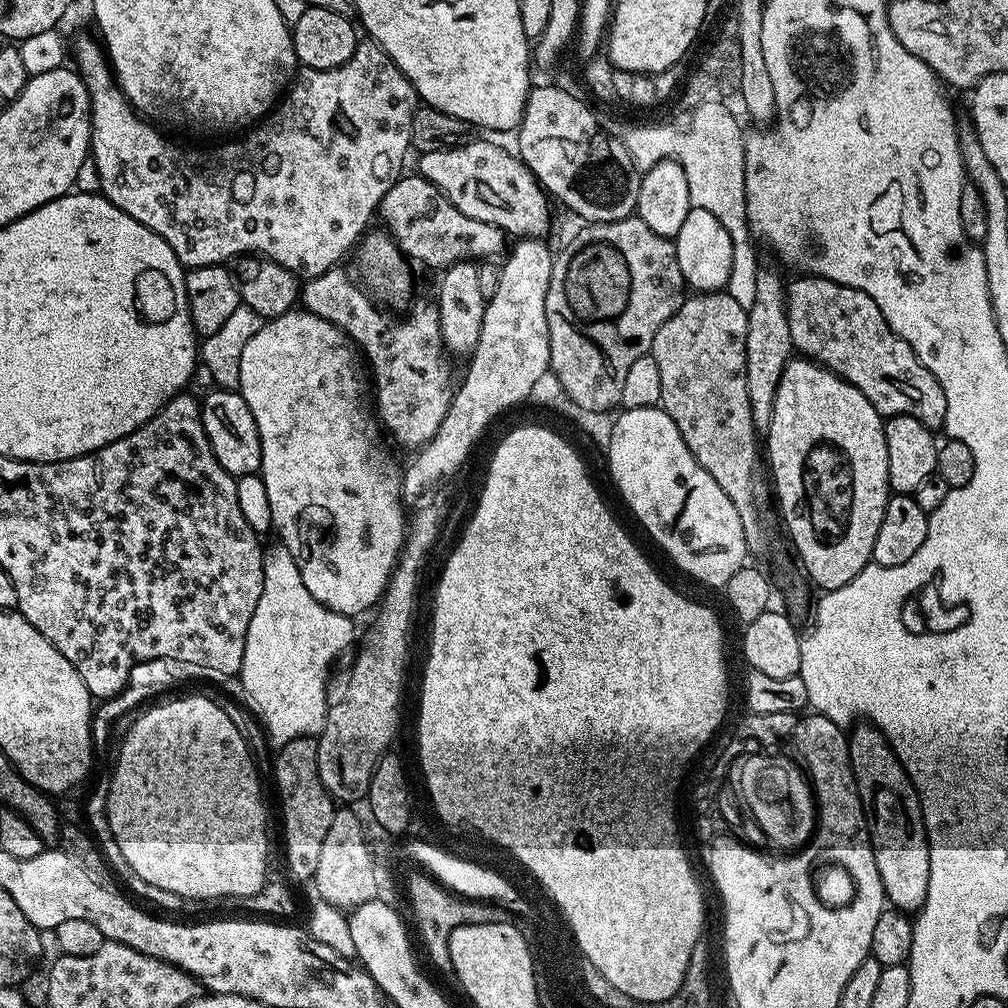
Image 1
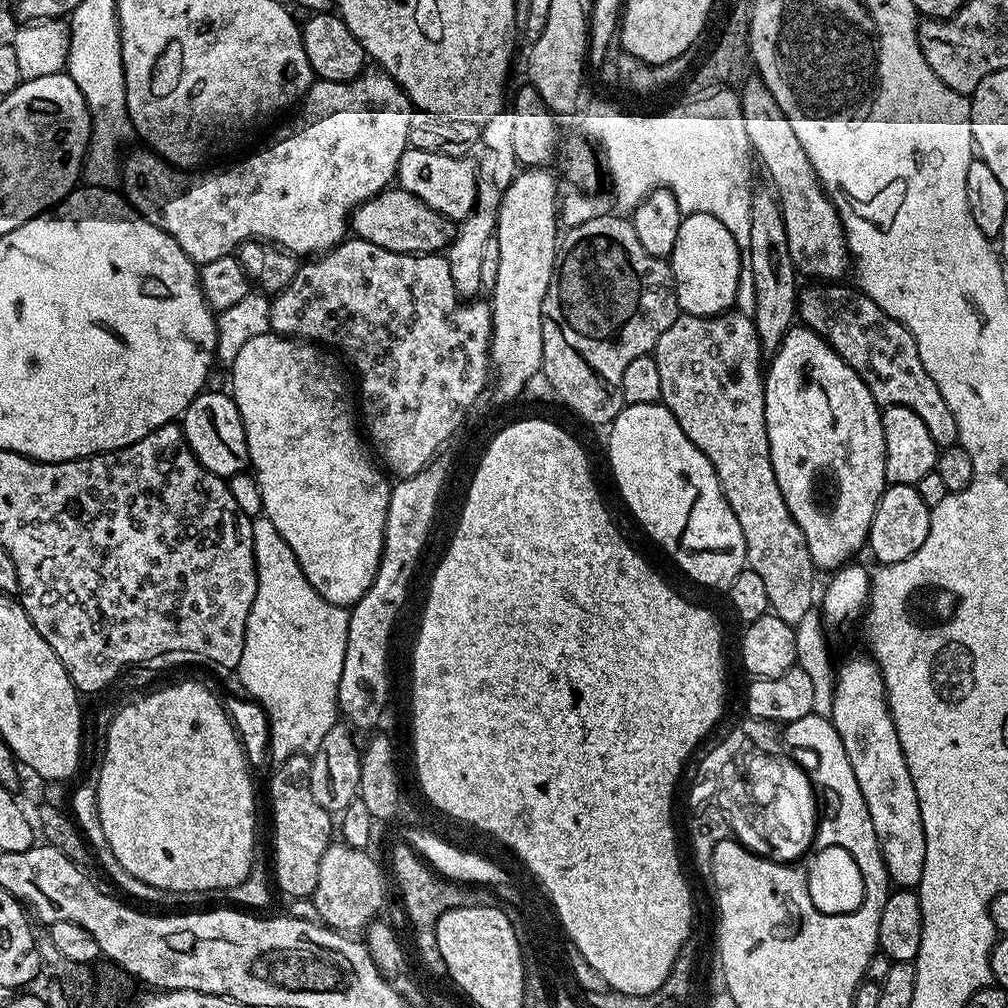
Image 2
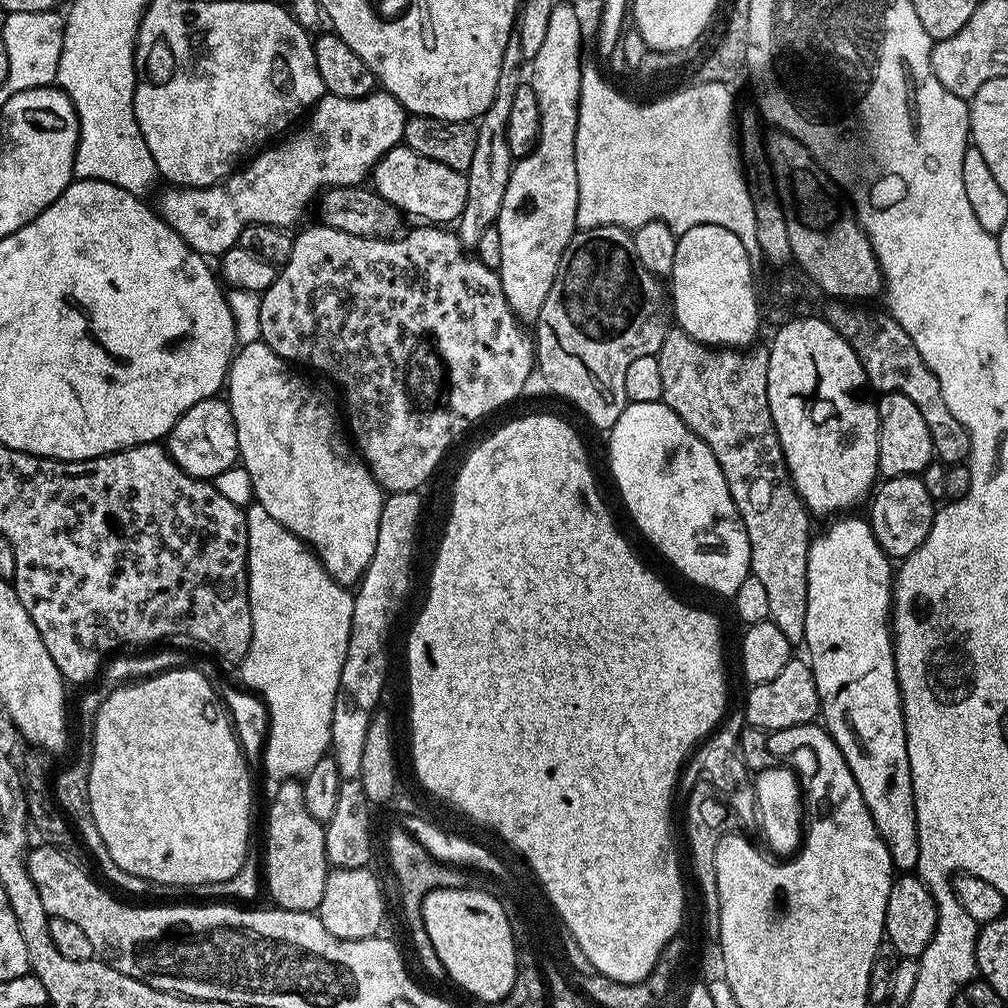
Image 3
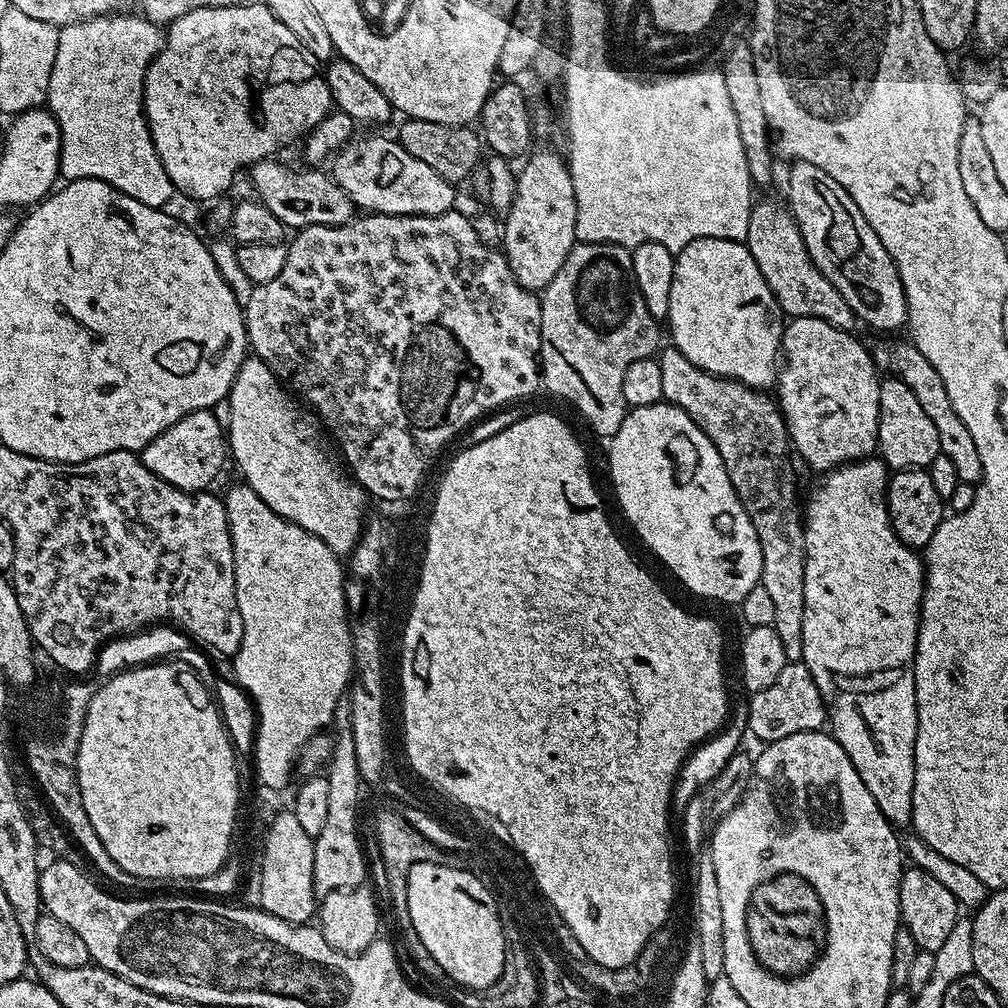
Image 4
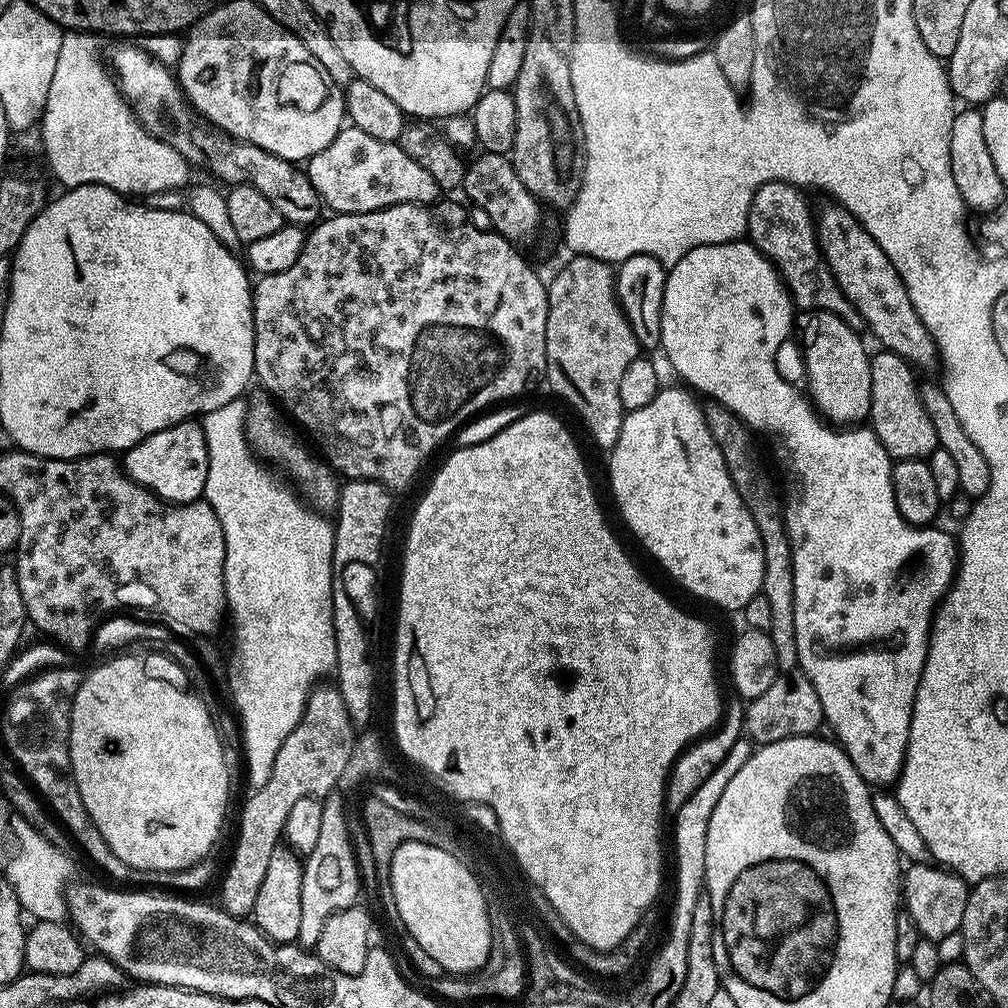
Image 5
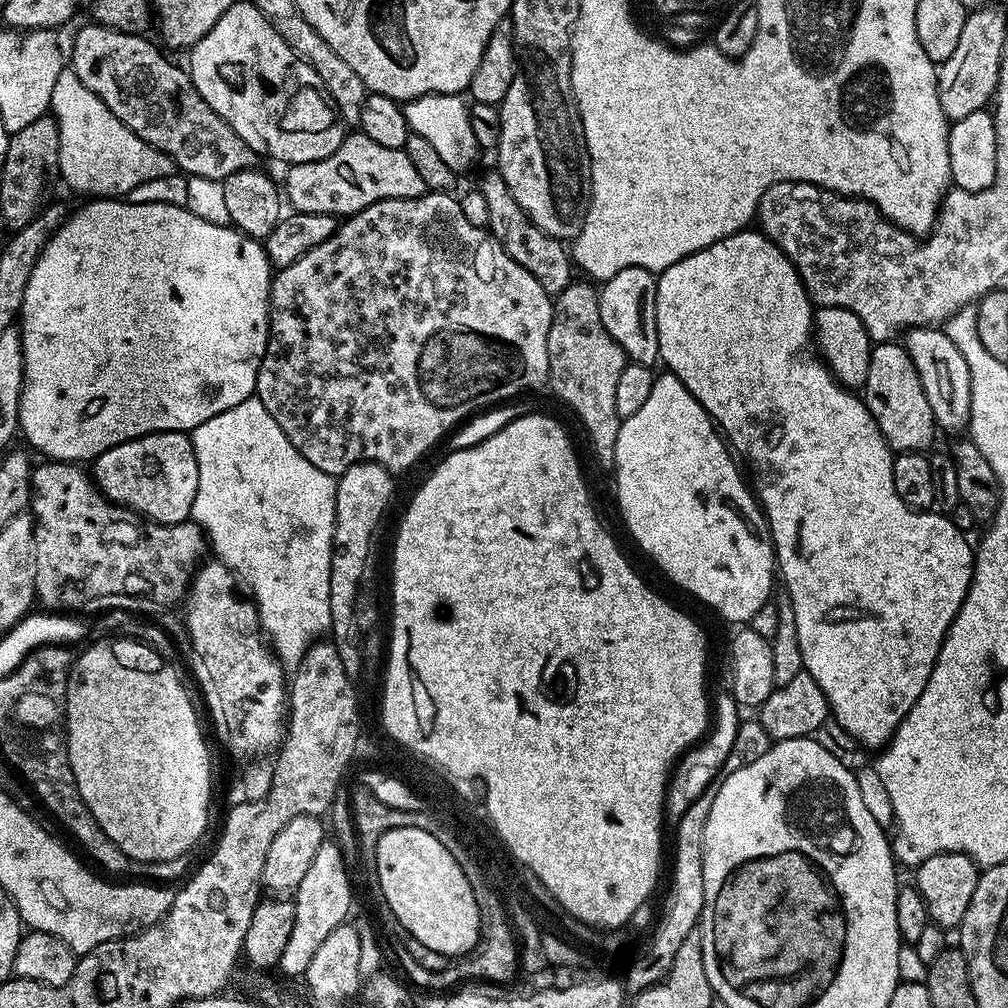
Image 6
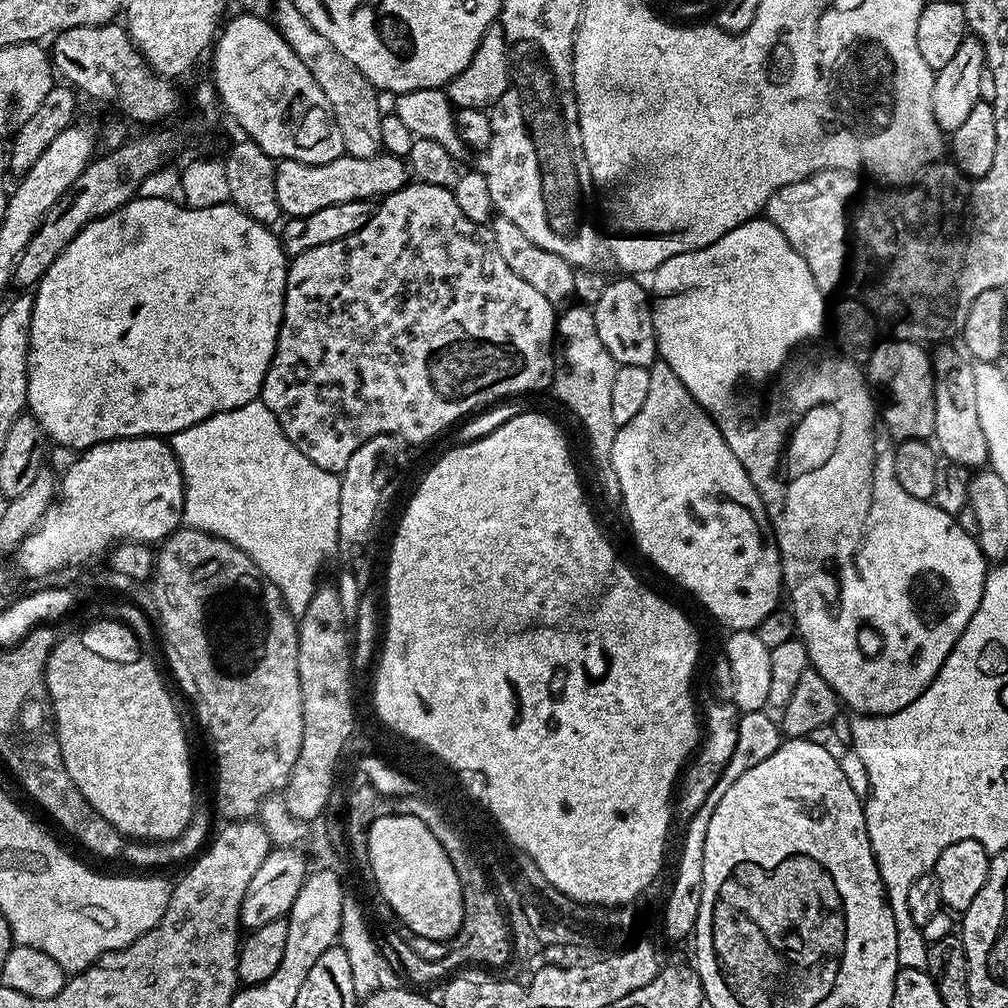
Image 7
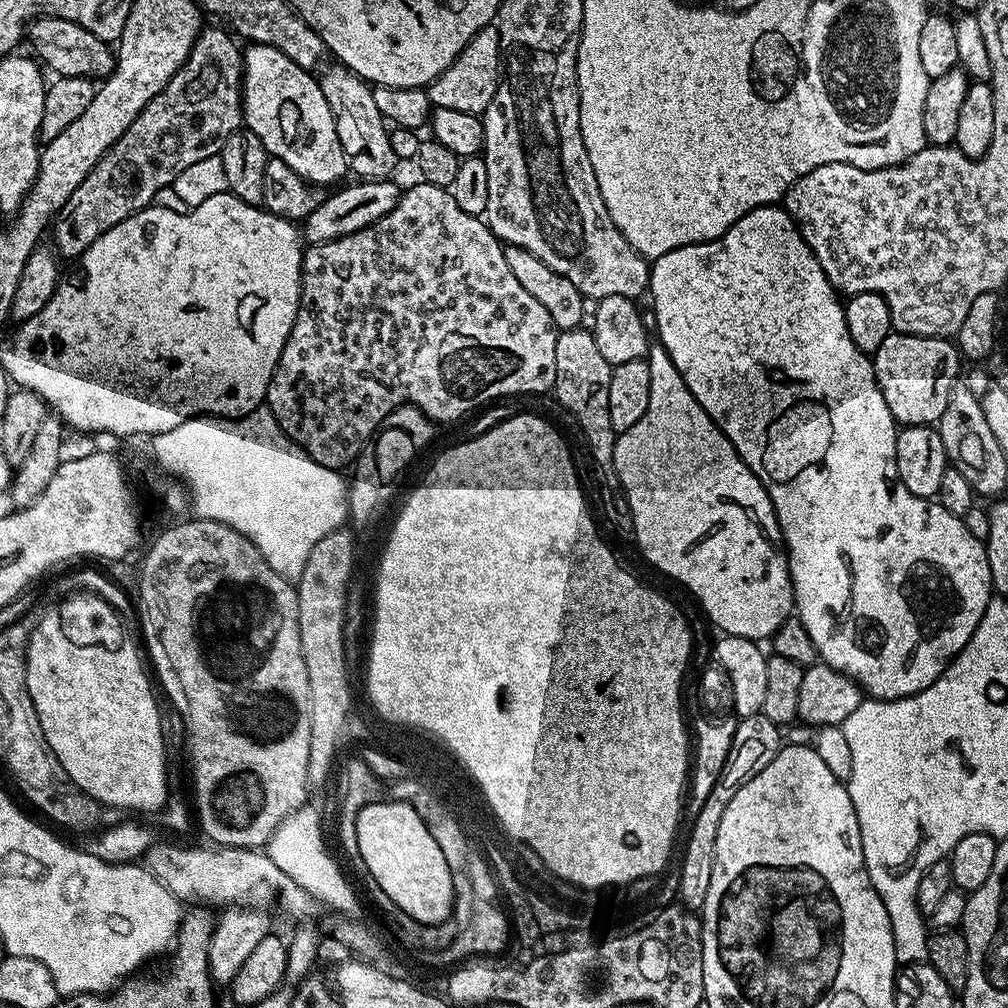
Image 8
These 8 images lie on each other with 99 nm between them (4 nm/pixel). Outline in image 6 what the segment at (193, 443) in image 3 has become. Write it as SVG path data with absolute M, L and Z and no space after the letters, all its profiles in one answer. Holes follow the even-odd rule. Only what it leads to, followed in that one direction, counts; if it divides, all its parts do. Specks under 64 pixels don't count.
M151 432L122 442L95 457L94 479L97 488L115 504L139 512L156 524L183 524L191 517L194 494L198 494L198 458L194 458L192 437L187 432Z

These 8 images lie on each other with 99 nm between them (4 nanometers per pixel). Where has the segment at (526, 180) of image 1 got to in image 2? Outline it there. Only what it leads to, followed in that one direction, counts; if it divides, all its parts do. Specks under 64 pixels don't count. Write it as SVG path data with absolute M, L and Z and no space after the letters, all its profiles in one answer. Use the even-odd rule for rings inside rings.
M411 146L404 149L396 167L395 183L414 198L426 202L453 222L465 220L476 203L476 168L473 161L459 160L459 155L446 152L427 152Z

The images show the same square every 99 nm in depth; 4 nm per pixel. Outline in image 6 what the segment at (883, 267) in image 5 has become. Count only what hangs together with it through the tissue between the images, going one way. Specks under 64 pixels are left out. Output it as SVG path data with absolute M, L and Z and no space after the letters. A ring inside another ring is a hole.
M936 326L910 328L903 333L903 336L904 349L910 354L910 362L914 362L914 370L918 370L922 378L922 390L926 390L926 402L930 402L937 429L941 433L963 433L967 429L968 420L972 417L970 414L972 383L970 366L966 366L962 350L958 350L958 346L950 342L947 331Z

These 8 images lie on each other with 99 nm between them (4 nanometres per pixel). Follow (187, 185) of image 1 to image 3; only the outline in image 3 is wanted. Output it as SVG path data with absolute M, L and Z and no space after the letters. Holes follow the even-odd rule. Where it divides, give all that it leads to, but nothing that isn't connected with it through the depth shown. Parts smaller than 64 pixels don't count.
M374 90L369 96L357 100L326 94L311 109L305 128L298 129L293 136L285 135L276 142L281 144L273 143L265 147L259 154L253 155L243 167L232 172L227 179L208 188L165 187L165 192L160 196L160 204L158 203L160 218L205 258L219 257L226 250L237 247L242 230L251 224L269 224L275 228L291 229L291 224L301 223L299 220L303 218L308 203L311 200L313 203L325 188L363 185L371 177L376 163L391 148L397 147L403 141L405 119L404 107L383 90Z

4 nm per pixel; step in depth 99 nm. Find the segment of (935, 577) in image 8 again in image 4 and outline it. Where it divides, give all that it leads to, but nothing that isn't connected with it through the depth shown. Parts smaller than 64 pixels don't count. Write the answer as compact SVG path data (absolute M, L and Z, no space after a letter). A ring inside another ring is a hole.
M698 238L690 242L681 252L675 253L676 265L674 266L674 278L670 286L670 302L668 303L668 314L666 317L666 328L672 331L671 343L686 356L694 366L706 370L715 376L725 376L727 380L738 380L748 388L757 390L768 390L777 383L778 380L778 353L782 348L784 339L784 326L786 317L780 311L778 302L774 294L770 294L770 286L762 278L762 270L758 270L758 262L754 262L754 254L750 254L747 244L739 240L727 240L726 238ZM865 458L850 464L845 464L839 468L833 468L831 472L823 477L824 480L812 492L812 501L806 504L802 512L804 522L804 581L806 582L806 610L802 614L802 662L810 670L810 674L814 678L814 682L818 686L818 690L824 699L824 707L826 709L827 719L830 721L831 735L835 736L836 741L842 746L842 750L846 750L846 754L850 758L850 762L854 766L854 770L858 770L858 778L862 778L862 782L866 786L866 790L870 790L870 794L876 803L876 811L881 812L888 823L893 826L911 825L912 822L912 790L914 776L914 742L916 741L916 727L918 726L918 714L916 713L916 683L914 682L914 666L912 660L916 657L916 639L918 638L918 626L920 625L920 603L922 602L922 594L924 593L924 562L918 555L917 549L907 548L905 544L894 534L894 530L890 526L890 518L888 517L888 507L886 506L886 494L888 493L888 477L890 469L883 460L879 458Z

